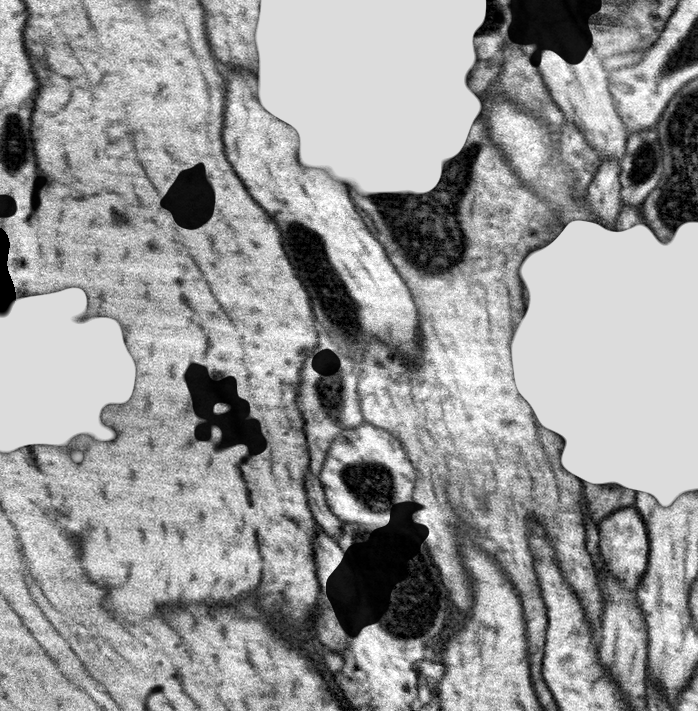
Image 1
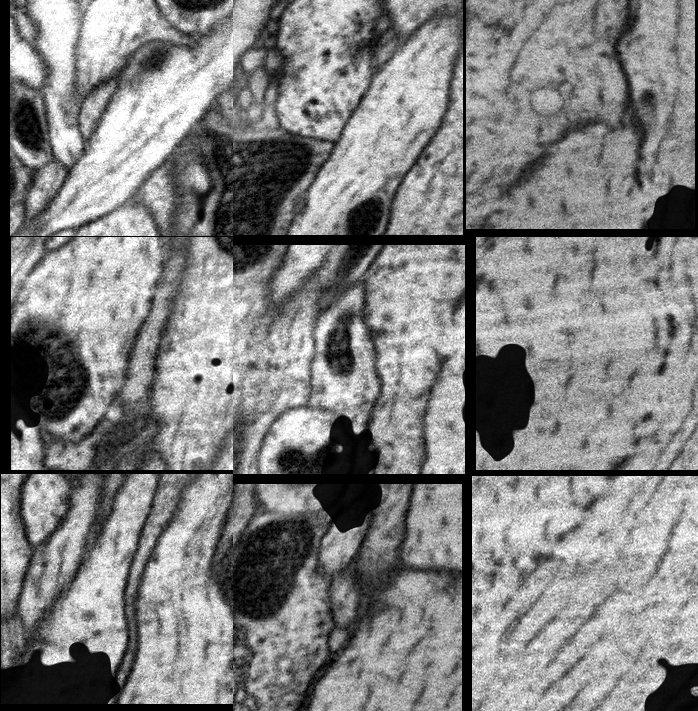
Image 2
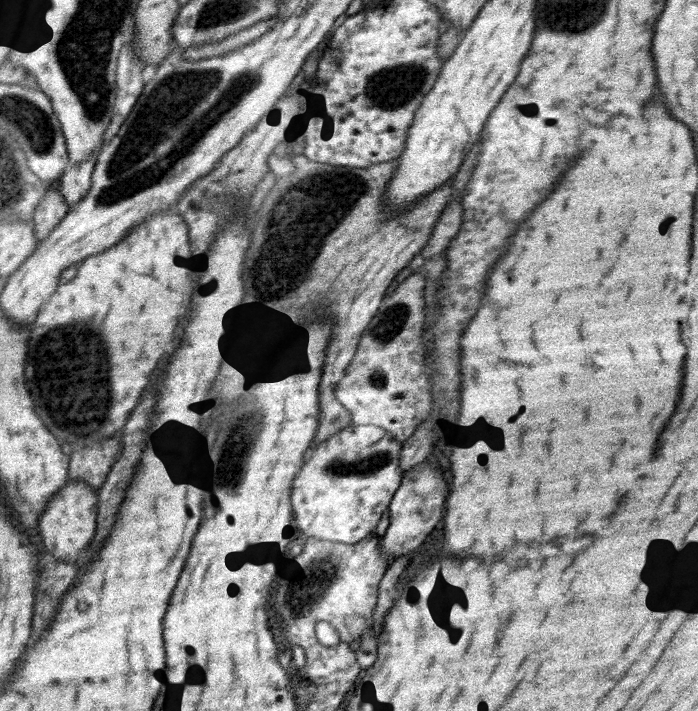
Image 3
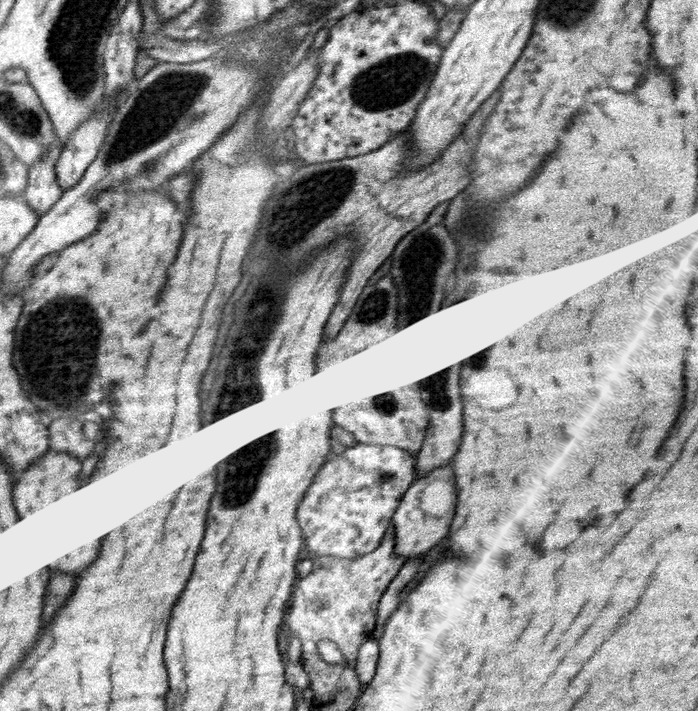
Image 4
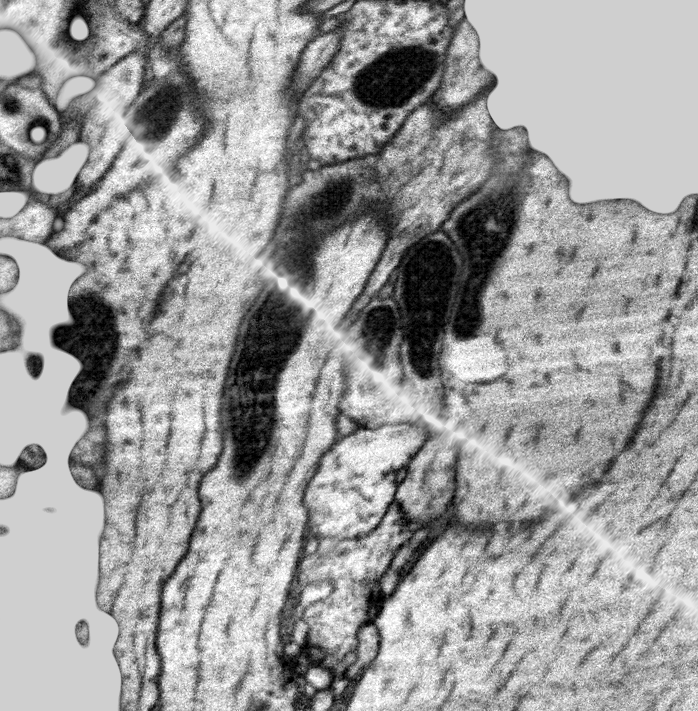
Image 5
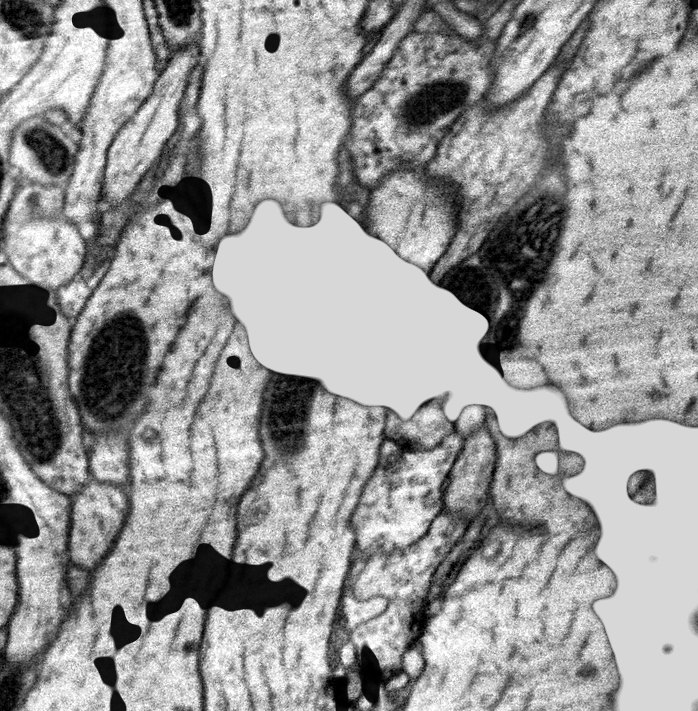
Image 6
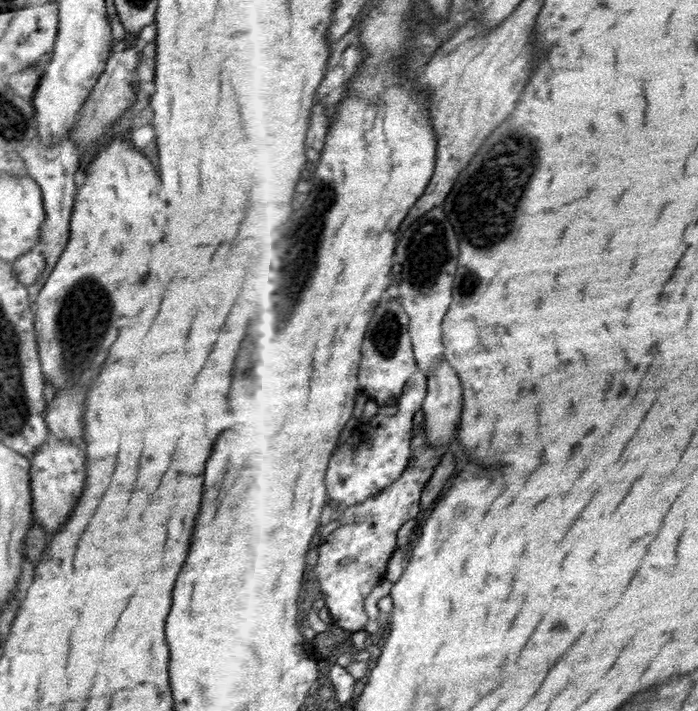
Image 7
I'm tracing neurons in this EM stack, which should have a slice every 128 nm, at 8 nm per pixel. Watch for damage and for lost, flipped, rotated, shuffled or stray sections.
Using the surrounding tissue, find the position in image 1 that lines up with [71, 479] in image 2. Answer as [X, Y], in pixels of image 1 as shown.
[601, 508]

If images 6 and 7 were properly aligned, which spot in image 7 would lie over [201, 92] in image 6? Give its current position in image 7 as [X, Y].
[164, 64]

